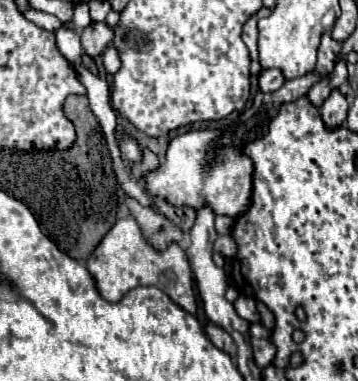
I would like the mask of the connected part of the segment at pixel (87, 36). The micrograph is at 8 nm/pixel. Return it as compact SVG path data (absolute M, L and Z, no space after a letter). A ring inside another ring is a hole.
M91 22L91 26L83 28L81 32L81 44L83 50L89 56L97 56L105 50L105 46L109 46L109 42L113 40L113 28L107 26L105 22Z

